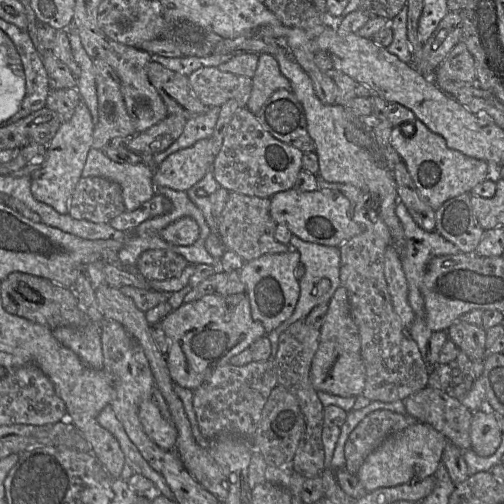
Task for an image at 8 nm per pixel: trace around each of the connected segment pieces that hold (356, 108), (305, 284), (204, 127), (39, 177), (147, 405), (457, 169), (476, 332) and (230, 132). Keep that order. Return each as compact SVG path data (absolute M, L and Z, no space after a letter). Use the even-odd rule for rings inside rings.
M285 47L273 55L281 73L290 81L290 91L302 104L307 121L307 131L315 144L318 156L318 176L328 182L349 183L372 195L378 201L378 216L391 233L391 245L401 252L406 238L402 223L396 215L396 204L401 201L393 175L393 164L387 161L373 129L368 129L362 119L375 111L369 97L356 96L350 107L340 104L326 105L316 95L307 73L290 56Z
M292 236L289 242L289 246L292 250L296 250L300 254L300 264L305 268L305 274L299 279L300 296L292 316L282 323L277 329L273 330L266 336L271 343L271 359L277 352L278 338L279 336L292 324L297 321L304 321L306 316L317 306L321 304L328 304L331 300L336 289L341 285L340 281L340 262L341 254L340 249L337 246L322 245L314 242L308 242L301 240L296 236ZM322 279L328 279L331 282L330 289L322 296L313 296L312 290L316 284Z
M212 106L206 113L188 119L180 137L168 149L154 155L155 165L158 167L170 154L210 137L214 132L219 111L220 107Z
M80 99L72 118L62 123L48 144L44 164L31 175L31 193L35 199L53 207L61 214L68 214L73 191L82 178L88 152L92 148L94 127L90 111Z
M158 388L153 390L151 399L140 404L139 419L154 443L164 450L176 451L178 431Z
M418 118L394 126L390 143L405 163L420 197L434 210L448 199L470 192L476 185L490 179L492 173L490 163L449 148L441 135L432 132Z
M463 321L451 325L446 333L471 361L484 361L488 355L485 347L486 331L483 327Z
M240 107L229 123L211 170L219 185L229 192L270 198L295 187L302 171L303 154L296 147L274 138L263 129L254 113L246 107Z

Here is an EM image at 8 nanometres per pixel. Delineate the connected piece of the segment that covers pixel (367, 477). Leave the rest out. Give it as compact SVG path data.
M415 423L389 436L363 462L356 475L368 491L422 480L435 475L442 464L442 454L449 440L429 424Z

